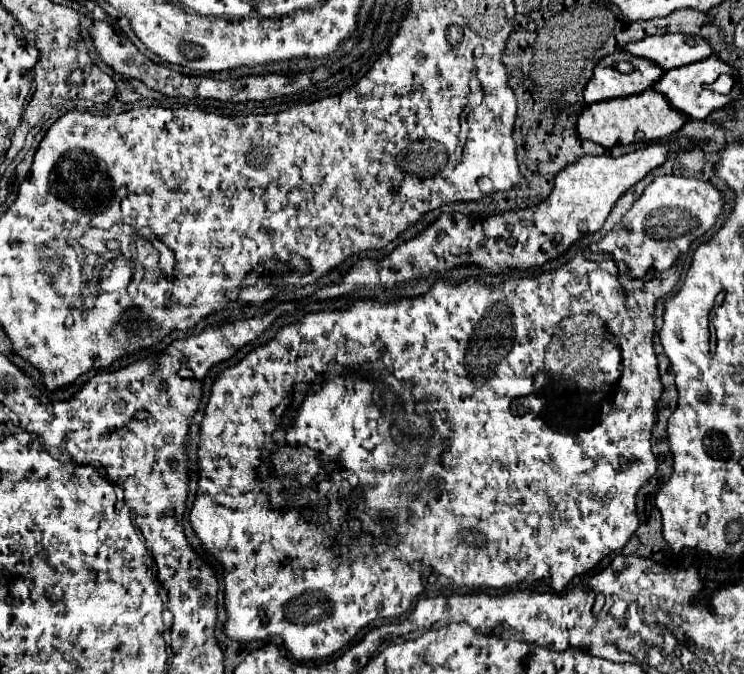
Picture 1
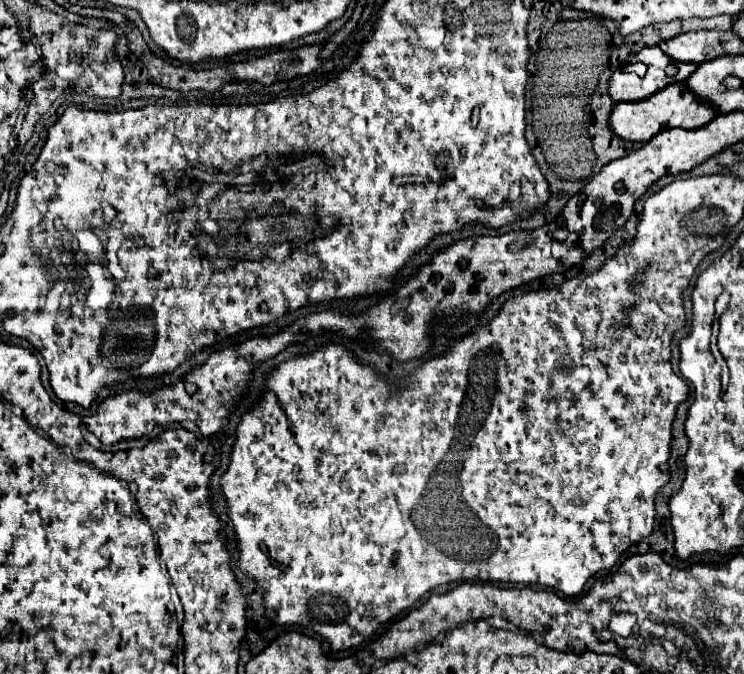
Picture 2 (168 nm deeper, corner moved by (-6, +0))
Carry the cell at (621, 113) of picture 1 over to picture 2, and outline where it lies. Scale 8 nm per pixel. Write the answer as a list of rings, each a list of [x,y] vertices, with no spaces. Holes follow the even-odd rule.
[[[673,83],[647,99],[631,101],[631,103],[617,103],[611,113],[609,123],[611,123],[611,129],[621,139],[649,141],[653,135],[657,135],[659,131],[665,131],[665,129],[673,129],[673,127],[697,129],[701,125],[707,125],[717,115],[719,113],[713,113],[713,109],[709,109],[709,105],[701,105],[701,101],[697,101],[697,97],[693,97],[693,93],[689,93],[689,89],[685,89],[683,83]]]

